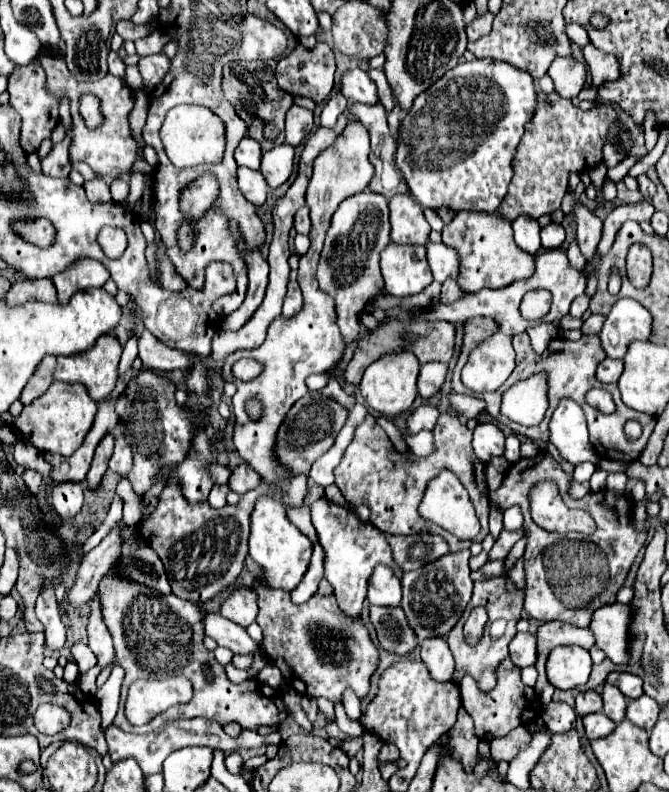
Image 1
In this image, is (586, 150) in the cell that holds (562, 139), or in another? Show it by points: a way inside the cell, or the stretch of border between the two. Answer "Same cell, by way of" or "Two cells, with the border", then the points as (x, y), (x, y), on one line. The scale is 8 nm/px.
Same cell, by way of (582, 149)

